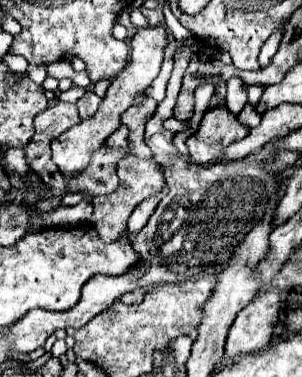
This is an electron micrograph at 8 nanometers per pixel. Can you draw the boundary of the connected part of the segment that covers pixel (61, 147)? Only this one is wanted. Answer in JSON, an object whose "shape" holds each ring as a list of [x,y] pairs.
{"shape":[[[160,23],[156,27],[138,29],[130,41],[130,49],[132,49],[130,63],[126,65],[126,71],[122,71],[122,75],[118,75],[118,79],[112,81],[98,111],[90,119],[82,121],[80,125],[70,127],[64,135],[60,135],[58,139],[52,141],[52,159],[66,177],[78,175],[80,171],[84,171],[86,163],[90,163],[92,153],[96,149],[100,149],[102,143],[106,141],[106,137],[120,127],[120,115],[132,105],[136,93],[142,93],[156,79],[156,75],[160,71],[160,63],[164,59],[166,45],[168,45],[168,29],[164,23]]]}

